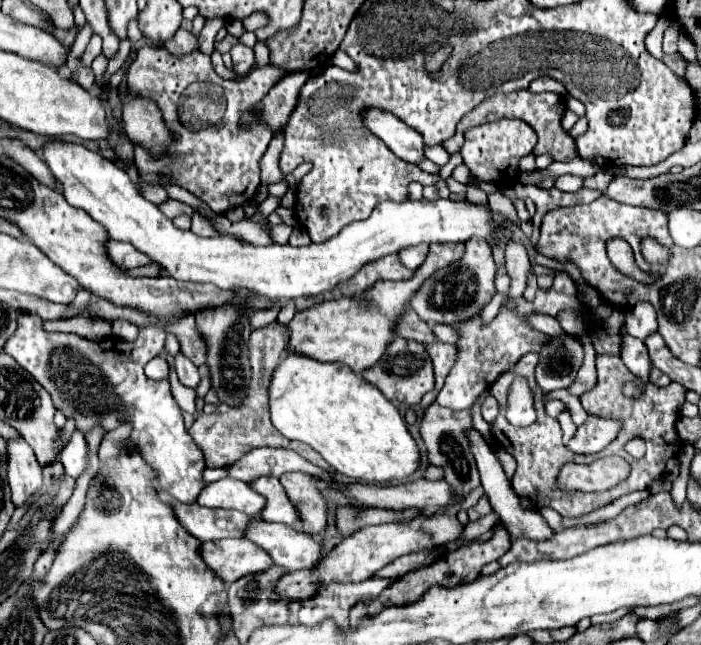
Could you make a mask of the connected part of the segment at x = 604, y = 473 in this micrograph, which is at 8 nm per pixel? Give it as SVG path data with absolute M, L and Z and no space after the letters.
M608 456L592 464L566 464L560 470L558 484L566 490L596 492L616 486L628 474L630 474L630 466L624 458Z

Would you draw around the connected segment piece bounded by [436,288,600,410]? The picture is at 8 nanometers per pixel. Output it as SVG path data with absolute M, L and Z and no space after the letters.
M554 288L550 290L538 290L536 298L532 302L528 302L524 296L514 298L508 306L502 306L500 312L496 314L496 318L486 324L482 322L480 314L472 316L470 320L464 322L454 322L454 330L458 332L458 342L456 342L456 364L452 366L444 388L438 392L436 402L440 406L452 408L452 410L470 410L476 400L494 384L494 380L504 374L504 372L512 372L516 362L528 354L528 352L540 352L542 344L548 342L548 336L538 332L536 328L532 328L528 324L528 316L530 314L550 314L552 318L558 320L560 312L570 310L570 312L584 312L586 310L586 318L588 318L588 330L596 330L598 320L592 316L592 312L588 310L586 302L578 296L568 296L562 292L556 292Z

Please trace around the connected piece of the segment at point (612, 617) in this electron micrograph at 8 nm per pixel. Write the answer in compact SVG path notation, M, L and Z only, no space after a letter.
M620 608L620 610L616 610L616 612L598 614L598 616L592 616L590 620L592 624L611 624L616 622L616 620L620 620L620 618L622 618L626 612L630 612L630 608Z

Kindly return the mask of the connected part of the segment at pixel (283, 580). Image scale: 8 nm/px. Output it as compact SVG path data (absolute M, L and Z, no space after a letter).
M310 572L282 574L276 582L276 592L282 600L306 600L314 592L314 576Z

